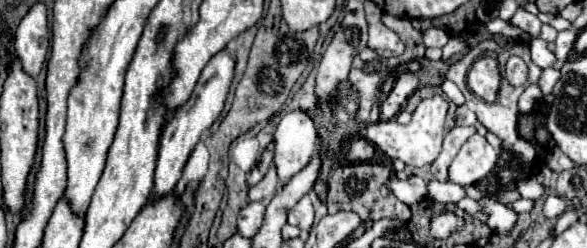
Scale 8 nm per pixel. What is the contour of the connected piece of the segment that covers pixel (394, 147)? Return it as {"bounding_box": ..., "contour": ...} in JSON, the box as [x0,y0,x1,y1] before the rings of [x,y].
{"bounding_box":[367,96,447,166],"contour":[[[431,96],[427,100],[421,100],[409,124],[399,124],[395,118],[369,124],[367,140],[377,144],[389,158],[397,158],[409,166],[425,166],[431,164],[435,160],[435,154],[441,152],[441,142],[445,136],[445,114],[447,114],[447,98]]]}

